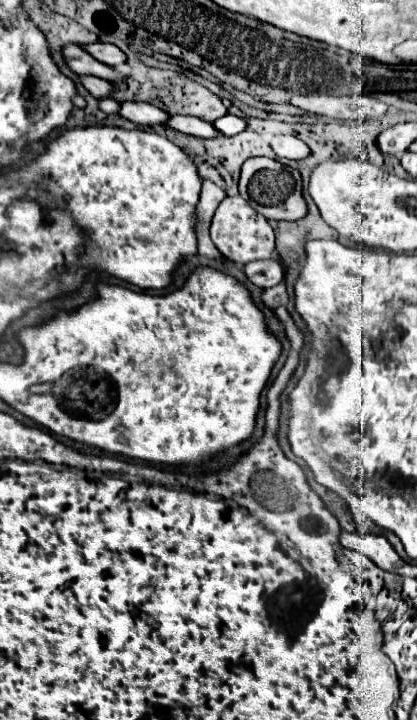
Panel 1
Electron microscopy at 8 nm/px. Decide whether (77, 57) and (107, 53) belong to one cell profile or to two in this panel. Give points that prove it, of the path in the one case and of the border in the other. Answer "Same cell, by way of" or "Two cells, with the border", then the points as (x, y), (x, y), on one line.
Two cells, with the border (83, 47), (99, 62), (108, 64), (117, 70), (125, 71)

